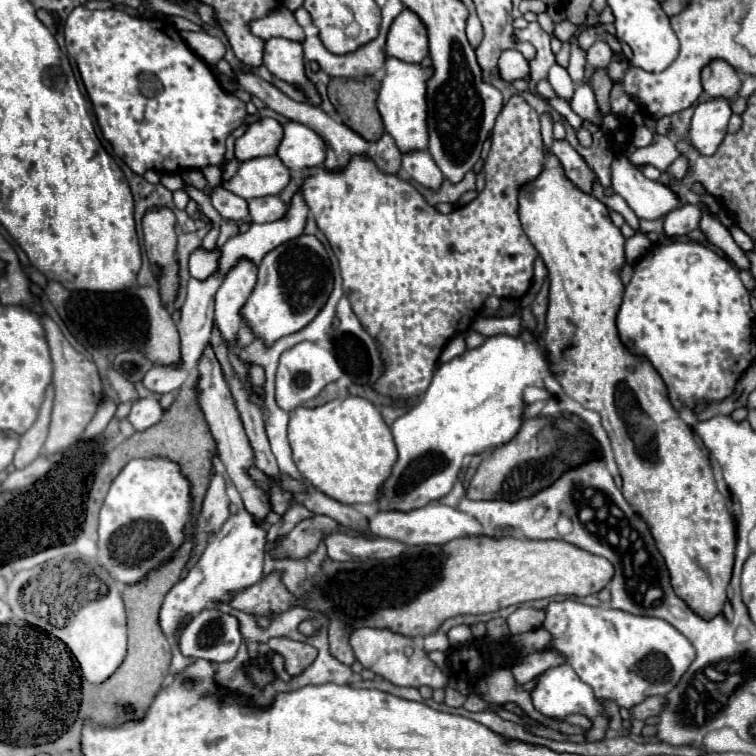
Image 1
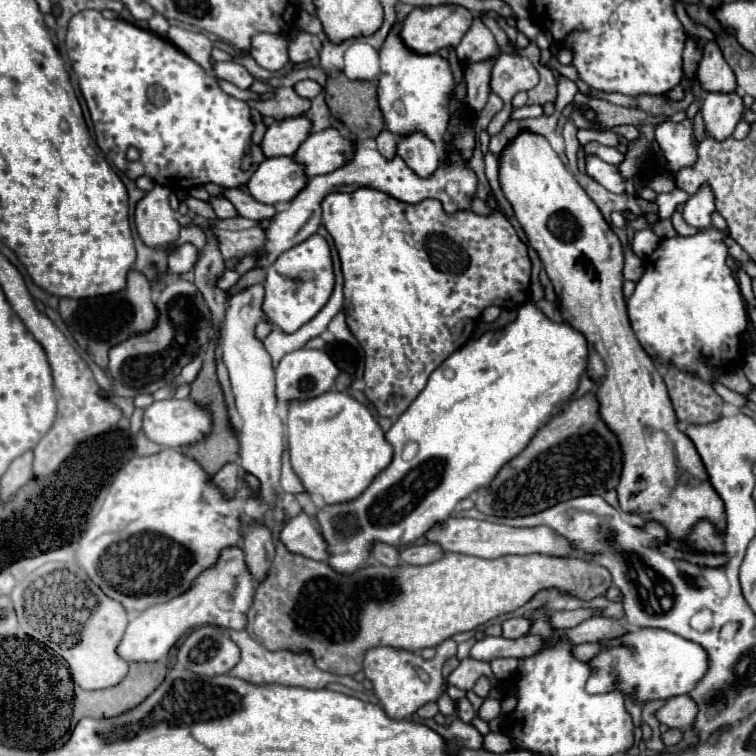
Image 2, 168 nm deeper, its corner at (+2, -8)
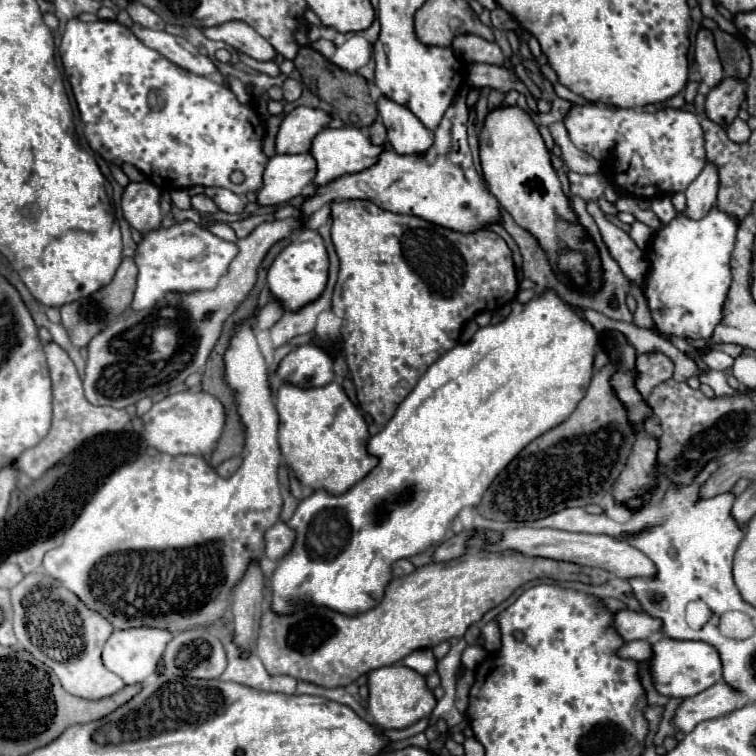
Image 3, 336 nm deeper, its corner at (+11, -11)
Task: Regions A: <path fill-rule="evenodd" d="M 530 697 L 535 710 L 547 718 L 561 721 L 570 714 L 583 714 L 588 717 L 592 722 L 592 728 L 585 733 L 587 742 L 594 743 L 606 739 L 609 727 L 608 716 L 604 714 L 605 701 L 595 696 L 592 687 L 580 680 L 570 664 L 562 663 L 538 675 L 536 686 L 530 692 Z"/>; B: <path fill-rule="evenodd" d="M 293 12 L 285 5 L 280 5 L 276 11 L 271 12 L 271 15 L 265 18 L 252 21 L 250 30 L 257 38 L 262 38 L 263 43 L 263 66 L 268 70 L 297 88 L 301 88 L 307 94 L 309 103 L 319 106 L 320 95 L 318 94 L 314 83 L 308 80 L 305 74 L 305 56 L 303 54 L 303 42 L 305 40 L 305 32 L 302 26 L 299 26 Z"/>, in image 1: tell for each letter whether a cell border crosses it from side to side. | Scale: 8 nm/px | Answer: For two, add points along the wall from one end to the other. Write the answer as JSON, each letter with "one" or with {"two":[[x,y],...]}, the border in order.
{"A":"one","B":{"two":[[264,42],[269,37],[280,36],[301,44]]}}

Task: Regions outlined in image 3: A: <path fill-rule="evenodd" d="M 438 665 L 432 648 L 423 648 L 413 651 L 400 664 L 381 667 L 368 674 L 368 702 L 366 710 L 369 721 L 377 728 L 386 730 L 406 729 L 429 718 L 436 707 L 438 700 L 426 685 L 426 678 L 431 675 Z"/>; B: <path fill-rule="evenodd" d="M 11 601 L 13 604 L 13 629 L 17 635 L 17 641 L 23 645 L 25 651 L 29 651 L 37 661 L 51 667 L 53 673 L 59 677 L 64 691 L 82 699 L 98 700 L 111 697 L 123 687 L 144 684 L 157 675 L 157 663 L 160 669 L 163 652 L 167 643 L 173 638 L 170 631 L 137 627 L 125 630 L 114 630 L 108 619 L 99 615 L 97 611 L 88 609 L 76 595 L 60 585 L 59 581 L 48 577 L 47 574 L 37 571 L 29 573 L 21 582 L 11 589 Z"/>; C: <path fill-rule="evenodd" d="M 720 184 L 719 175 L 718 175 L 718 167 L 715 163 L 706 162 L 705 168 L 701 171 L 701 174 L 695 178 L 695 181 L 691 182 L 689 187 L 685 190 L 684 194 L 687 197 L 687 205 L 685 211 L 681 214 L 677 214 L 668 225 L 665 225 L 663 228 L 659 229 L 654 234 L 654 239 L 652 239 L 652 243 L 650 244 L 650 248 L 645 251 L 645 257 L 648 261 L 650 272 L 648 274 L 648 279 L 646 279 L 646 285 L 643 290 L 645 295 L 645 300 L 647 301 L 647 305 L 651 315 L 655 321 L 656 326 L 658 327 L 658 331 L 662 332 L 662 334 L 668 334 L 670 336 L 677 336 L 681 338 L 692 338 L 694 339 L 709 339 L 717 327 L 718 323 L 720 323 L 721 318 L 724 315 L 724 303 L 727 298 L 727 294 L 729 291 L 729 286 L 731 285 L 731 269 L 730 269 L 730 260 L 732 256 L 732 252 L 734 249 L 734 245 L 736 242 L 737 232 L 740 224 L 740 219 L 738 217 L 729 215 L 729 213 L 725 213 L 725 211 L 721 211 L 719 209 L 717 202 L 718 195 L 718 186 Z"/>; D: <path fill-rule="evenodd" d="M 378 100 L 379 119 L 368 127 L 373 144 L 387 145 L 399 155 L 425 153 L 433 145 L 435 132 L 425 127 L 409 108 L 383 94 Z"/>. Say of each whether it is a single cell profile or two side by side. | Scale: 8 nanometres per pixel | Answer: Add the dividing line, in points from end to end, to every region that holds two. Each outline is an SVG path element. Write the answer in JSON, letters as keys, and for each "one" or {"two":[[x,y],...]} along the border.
{"A":{"two":[[400,664],[402,663],[412,668],[424,677]]},"B":{"two":[[114,630],[106,639],[101,649],[101,661],[126,685]]},"C":{"two":[[715,204],[700,218],[691,218],[682,213]]},"D":{"two":[[380,119],[386,131],[387,144]]}}

